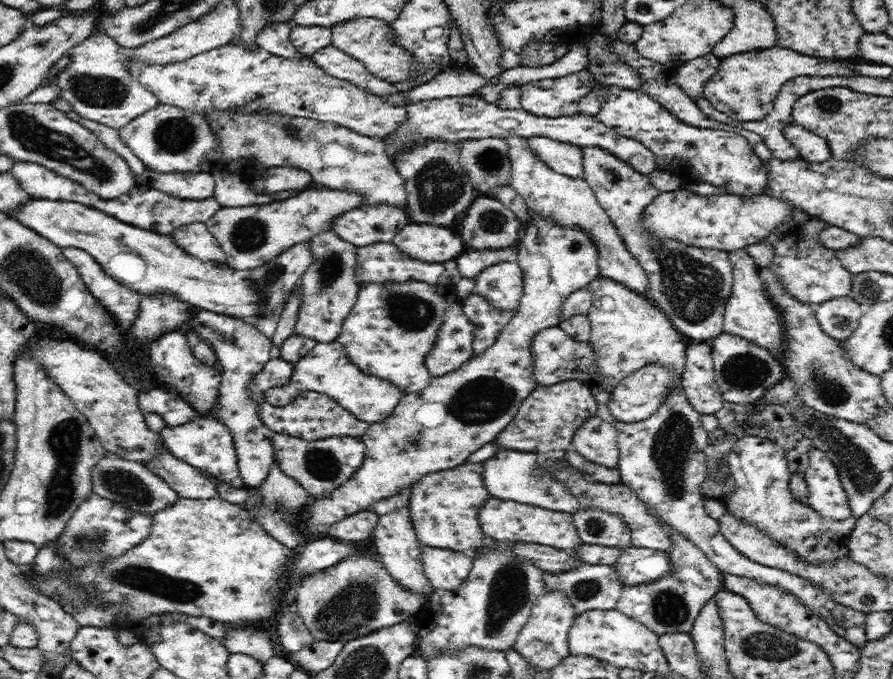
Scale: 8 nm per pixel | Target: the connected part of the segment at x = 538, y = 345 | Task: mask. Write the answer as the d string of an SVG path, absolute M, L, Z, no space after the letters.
M558 326L538 332L534 340L537 380L550 386L566 380L587 382L592 377L592 348L574 342Z

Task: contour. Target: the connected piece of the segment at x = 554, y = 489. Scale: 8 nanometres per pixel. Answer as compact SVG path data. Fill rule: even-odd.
M500 448L500 452L484 462L484 480L493 497L504 500L557 511L576 512L582 506L579 497L562 481L556 473L546 469L537 458L536 451L528 452L516 449Z

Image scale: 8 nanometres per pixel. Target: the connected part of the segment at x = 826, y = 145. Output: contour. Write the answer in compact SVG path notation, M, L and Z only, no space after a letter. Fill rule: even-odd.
M792 117L784 123L782 132L794 143L794 147L799 148L803 160L820 164L828 161L834 154L833 147L826 137L798 124L798 121L794 121Z

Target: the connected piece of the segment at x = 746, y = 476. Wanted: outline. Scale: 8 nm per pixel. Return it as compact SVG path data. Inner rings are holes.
M744 436L734 443L727 460L737 482L735 494L723 500L727 510L754 521L758 527L770 529L782 543L792 545L810 559L836 557L841 560L848 554L849 536L857 520L852 516L842 522L825 519L811 506L792 499L787 480L787 456L782 445L759 436Z

